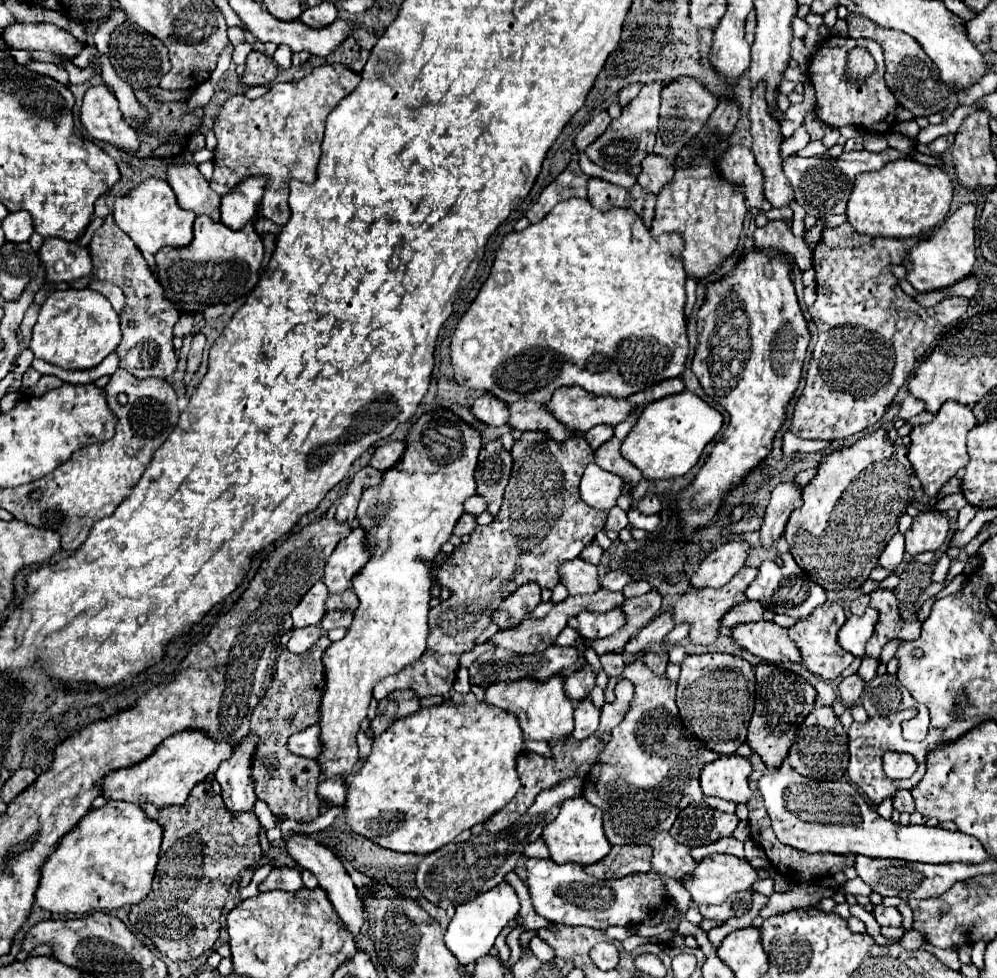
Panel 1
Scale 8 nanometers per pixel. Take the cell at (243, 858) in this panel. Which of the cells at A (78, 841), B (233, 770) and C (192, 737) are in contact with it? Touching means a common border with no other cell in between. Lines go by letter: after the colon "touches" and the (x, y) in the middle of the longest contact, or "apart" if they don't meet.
A: touches (159, 853)
B: touches (232, 810)
C: touches (174, 804)

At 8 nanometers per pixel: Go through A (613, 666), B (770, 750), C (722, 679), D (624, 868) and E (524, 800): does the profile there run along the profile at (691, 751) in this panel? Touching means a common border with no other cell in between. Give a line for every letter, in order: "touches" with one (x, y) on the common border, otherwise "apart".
A: touches (622, 668)
B: apart
C: touches (687, 727)
D: touches (631, 843)
E: touches (606, 744)

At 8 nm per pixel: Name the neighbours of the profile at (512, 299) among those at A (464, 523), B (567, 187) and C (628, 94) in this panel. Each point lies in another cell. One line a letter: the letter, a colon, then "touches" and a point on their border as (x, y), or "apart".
A: apart
B: touches (556, 204)
C: apart

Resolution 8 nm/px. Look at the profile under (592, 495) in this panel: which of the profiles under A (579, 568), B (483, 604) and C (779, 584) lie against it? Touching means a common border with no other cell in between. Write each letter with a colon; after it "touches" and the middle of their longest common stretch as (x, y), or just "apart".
A: apart
B: touches (581, 496)
C: apart

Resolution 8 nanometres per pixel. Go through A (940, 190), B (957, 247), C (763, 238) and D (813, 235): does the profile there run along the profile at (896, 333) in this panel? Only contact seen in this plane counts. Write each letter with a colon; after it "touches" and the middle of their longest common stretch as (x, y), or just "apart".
A: touches (879, 236)
B: touches (909, 250)
C: touches (811, 259)
D: touches (819, 239)

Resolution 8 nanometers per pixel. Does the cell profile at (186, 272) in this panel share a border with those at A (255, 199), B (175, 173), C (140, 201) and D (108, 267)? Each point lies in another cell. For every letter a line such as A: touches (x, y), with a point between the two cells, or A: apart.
A: touches (234, 228)
B: touches (210, 217)
C: touches (174, 246)
D: touches (163, 293)

